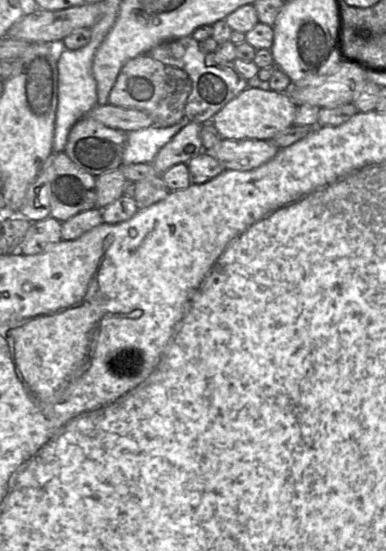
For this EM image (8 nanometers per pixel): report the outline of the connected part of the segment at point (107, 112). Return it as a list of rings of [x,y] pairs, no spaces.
[[[110,104],[98,105],[87,115],[107,127],[127,133],[153,126],[153,120],[147,113]]]

